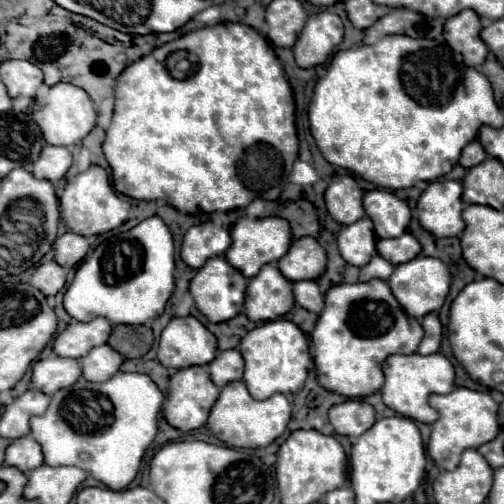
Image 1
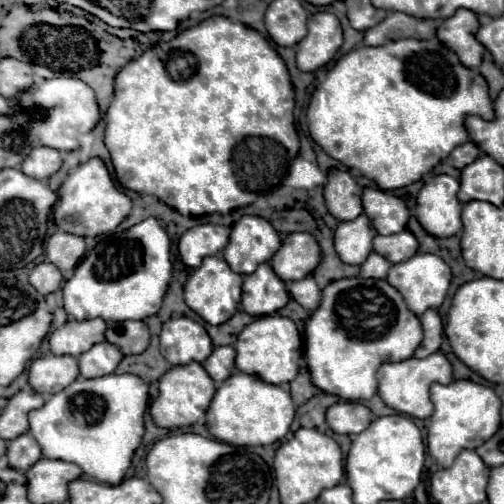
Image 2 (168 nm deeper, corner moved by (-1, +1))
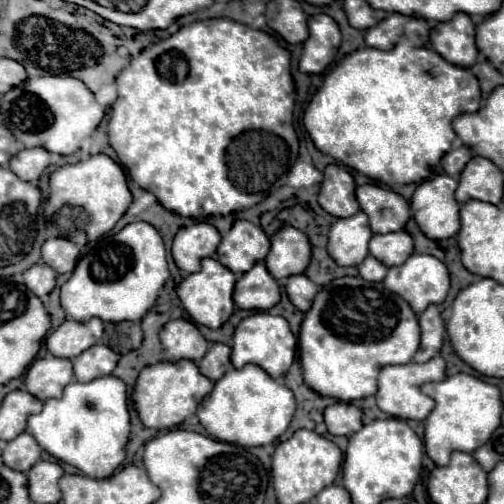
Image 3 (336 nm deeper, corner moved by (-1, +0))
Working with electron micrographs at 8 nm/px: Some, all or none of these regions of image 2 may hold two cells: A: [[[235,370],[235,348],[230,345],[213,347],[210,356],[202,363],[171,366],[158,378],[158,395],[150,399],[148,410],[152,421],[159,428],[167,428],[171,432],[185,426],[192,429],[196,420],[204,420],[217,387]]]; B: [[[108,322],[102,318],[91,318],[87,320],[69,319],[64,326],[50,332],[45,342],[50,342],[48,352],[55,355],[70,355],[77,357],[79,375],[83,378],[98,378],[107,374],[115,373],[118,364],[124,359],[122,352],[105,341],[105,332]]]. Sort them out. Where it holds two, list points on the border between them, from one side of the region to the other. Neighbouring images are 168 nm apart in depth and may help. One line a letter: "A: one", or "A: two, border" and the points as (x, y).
A: two, border (201, 363), (205, 372), (218, 385)
B: two, border (105, 341), (94, 343), (77, 357)

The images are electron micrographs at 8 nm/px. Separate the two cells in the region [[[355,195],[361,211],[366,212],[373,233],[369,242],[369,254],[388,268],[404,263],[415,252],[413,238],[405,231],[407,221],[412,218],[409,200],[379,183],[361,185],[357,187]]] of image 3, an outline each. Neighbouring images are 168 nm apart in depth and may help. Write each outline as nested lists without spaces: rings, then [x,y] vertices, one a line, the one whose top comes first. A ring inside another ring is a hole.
[[[379,183],[361,185],[355,195],[361,211],[366,212],[373,234],[405,230],[407,221],[412,218],[409,200]]]
[[[405,230],[373,234],[370,238],[369,254],[388,268],[404,263],[414,252],[413,238]]]

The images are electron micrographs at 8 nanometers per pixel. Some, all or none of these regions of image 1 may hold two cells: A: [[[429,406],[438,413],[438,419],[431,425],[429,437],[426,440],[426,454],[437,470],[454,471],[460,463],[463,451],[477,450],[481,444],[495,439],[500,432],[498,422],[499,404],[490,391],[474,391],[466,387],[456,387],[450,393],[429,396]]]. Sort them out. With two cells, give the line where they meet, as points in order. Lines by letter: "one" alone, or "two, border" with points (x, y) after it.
A: one

